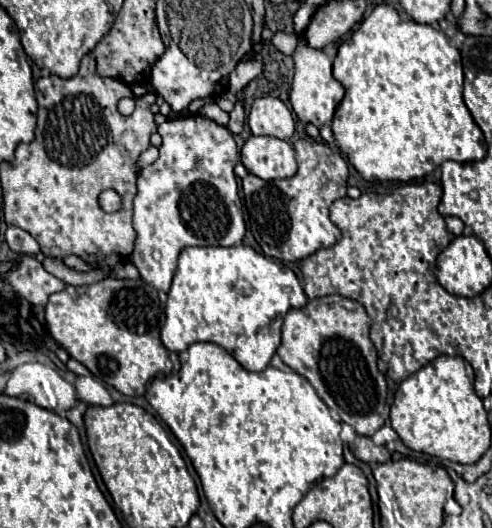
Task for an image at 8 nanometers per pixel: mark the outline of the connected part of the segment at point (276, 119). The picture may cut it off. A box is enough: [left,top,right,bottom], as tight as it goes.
[247,96,295,140]

